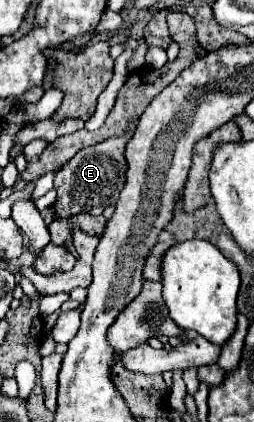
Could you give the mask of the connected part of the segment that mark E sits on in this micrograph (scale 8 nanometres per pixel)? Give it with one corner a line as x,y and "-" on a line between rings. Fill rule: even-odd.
112,136
94,146
82,148
72,160
68,160
54,178
56,202
54,214
58,218
70,218
80,212
102,214
108,206
116,204
120,188
124,188
124,146
128,136

